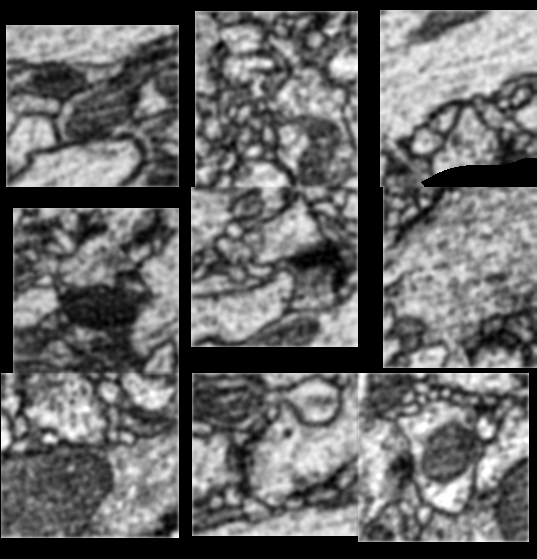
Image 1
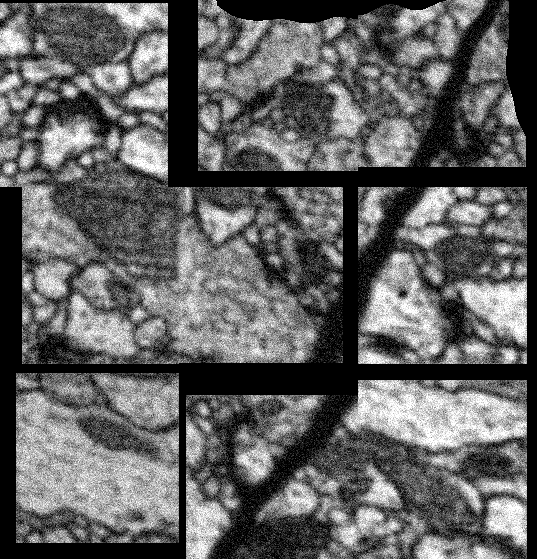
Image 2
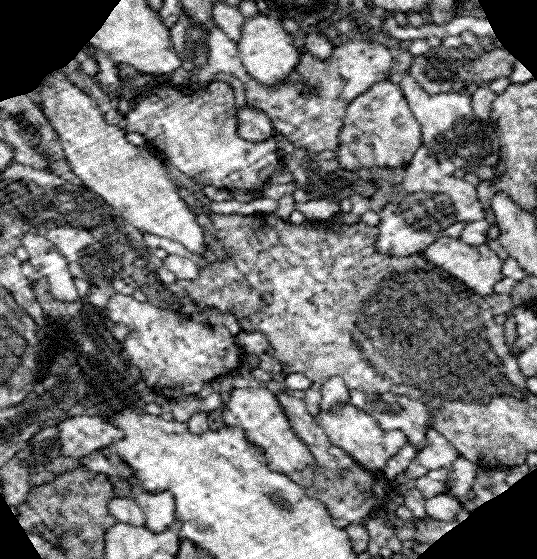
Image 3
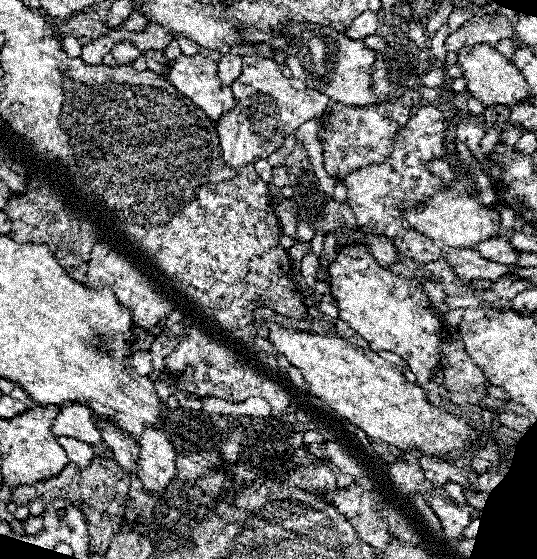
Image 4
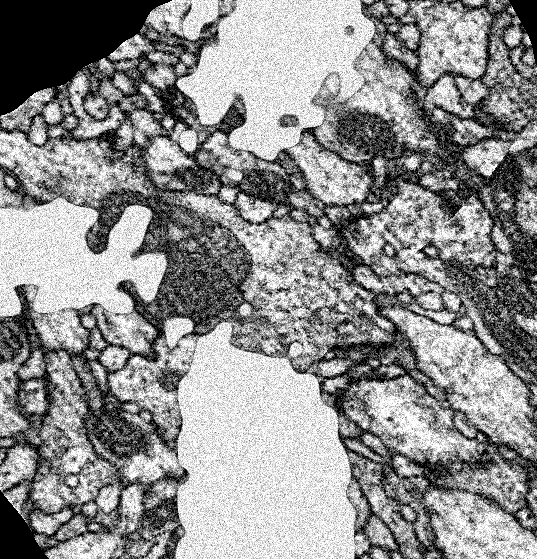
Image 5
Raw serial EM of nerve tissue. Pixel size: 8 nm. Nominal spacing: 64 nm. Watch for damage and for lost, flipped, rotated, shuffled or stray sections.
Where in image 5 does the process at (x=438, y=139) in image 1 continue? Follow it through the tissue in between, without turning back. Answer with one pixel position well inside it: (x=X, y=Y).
(x=474, y=91)

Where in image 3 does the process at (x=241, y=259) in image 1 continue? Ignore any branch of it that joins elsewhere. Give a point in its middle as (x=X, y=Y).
(x=334, y=392)

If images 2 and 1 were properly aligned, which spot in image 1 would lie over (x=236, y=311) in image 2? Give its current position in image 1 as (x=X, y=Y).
(x=484, y=218)

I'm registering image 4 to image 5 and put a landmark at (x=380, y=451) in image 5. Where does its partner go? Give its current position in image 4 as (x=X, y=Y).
(x=405, y=269)

